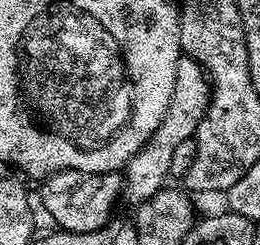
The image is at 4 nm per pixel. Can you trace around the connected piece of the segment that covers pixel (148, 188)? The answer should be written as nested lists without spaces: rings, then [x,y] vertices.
[[[182,55],[175,67],[175,91],[171,91],[171,103],[167,103],[167,111],[163,111],[163,119],[159,127],[143,143],[140,151],[126,163],[123,170],[123,197],[132,203],[140,203],[151,199],[170,180],[171,158],[179,148],[179,143],[190,140],[196,134],[199,123],[209,106],[211,86],[209,78],[201,64],[193,58]]]

